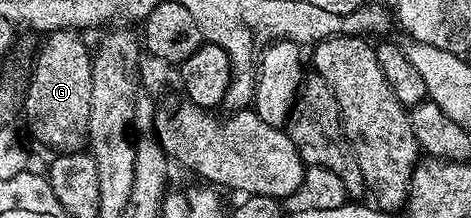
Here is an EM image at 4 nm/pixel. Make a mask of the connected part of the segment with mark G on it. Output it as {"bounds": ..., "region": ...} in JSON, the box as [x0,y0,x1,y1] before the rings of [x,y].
{"bounds":[23,30,91,154],"region":[[[54,30],[44,35],[45,43],[37,50],[29,87],[23,90],[23,114],[37,142],[57,154],[75,154],[86,145],[91,120],[91,46],[75,30]]]}

